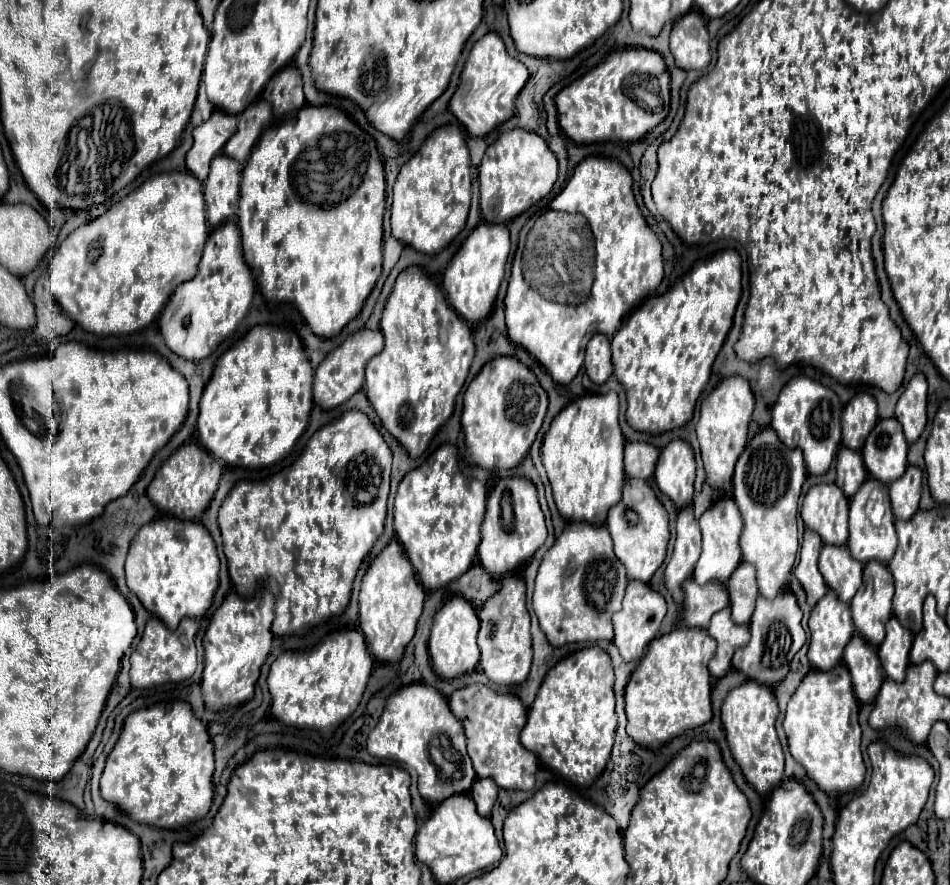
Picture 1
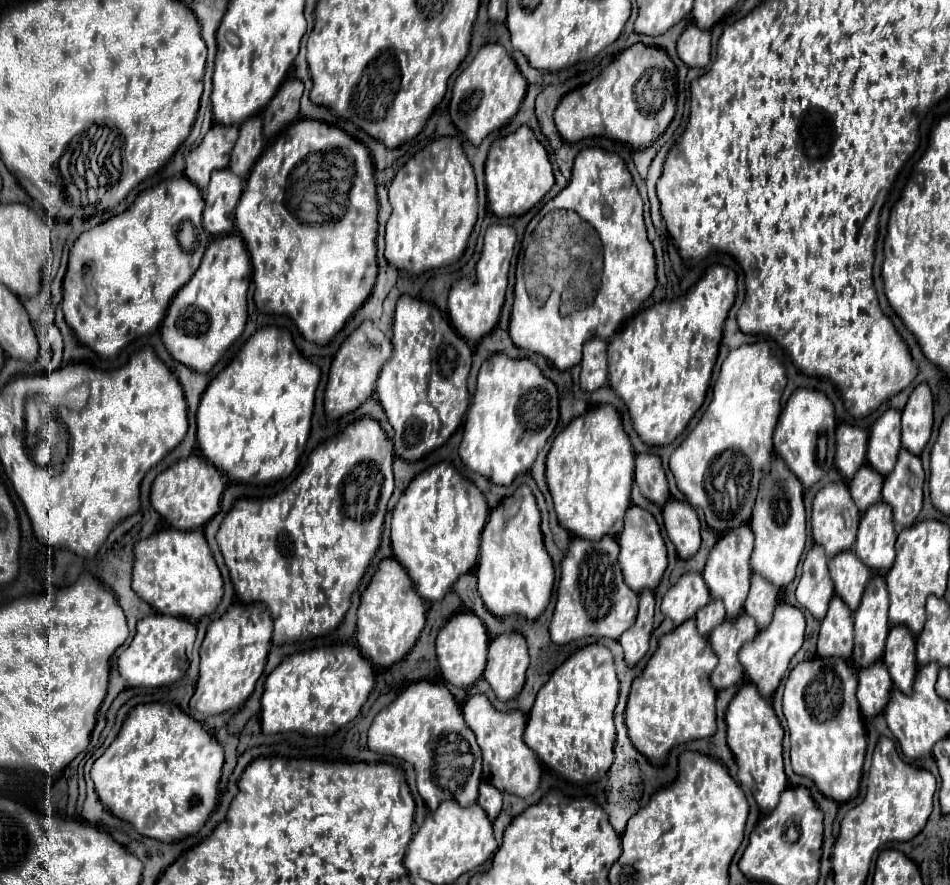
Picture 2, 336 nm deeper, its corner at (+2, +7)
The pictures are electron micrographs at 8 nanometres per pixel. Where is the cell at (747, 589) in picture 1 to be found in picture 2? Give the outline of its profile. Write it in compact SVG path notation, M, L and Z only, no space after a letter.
M759 574L751 576L751 590L745 600L745 612L755 618L761 630L769 626L773 618L773 610L777 606L777 594L779 590L769 580L765 580Z

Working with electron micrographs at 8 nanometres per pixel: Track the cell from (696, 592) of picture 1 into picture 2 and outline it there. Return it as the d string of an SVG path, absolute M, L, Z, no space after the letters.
M717 600L709 602L703 610L697 612L697 630L707 638L715 626L725 620L725 606Z

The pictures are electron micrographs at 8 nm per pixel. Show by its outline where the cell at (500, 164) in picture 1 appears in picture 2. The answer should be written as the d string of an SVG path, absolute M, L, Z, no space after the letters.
M521 126L517 132L493 142L485 162L485 184L489 208L501 218L523 216L543 200L543 196L555 184L555 178L549 154L545 146L535 138L531 128Z

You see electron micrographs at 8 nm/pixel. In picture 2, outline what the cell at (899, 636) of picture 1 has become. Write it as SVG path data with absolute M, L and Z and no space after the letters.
M907 626L891 628L883 660L889 666L893 686L905 694L909 694L909 690L913 690L913 678L919 668L913 646L915 646L915 636L907 630Z

